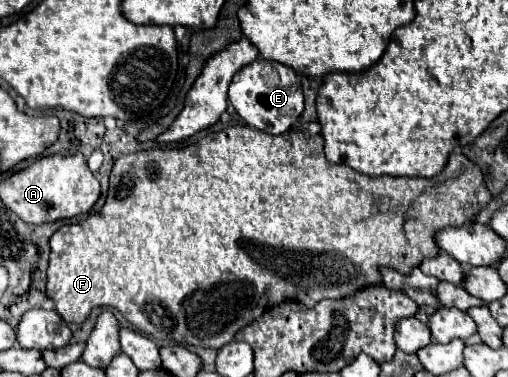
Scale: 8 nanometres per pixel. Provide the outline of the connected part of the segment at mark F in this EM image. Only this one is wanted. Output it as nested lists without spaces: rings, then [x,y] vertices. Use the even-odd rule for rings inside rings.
[[[294,122],[290,130],[284,134],[272,136],[250,126],[232,126],[220,132],[208,134],[200,138],[196,144],[188,144],[184,148],[170,150],[140,150],[132,154],[122,154],[110,172],[108,196],[98,214],[92,214],[80,222],[66,224],[58,232],[50,236],[50,260],[46,272],[46,296],[54,302],[54,310],[60,314],[64,322],[84,322],[92,308],[112,306],[116,308],[130,324],[134,324],[144,334],[156,340],[172,340],[176,344],[190,344],[202,348],[222,348],[224,344],[234,340],[234,334],[260,318],[266,306],[262,304],[264,294],[270,286],[278,284],[282,298],[296,300],[302,304],[316,304],[322,298],[344,298],[368,284],[382,284],[380,266],[392,266],[398,272],[410,272],[410,268],[418,266],[424,256],[436,256],[438,246],[434,236],[438,230],[446,226],[462,226],[474,220],[474,214],[484,208],[492,200],[492,194],[484,186],[484,178],[480,168],[472,164],[460,150],[452,150],[448,156],[448,164],[434,178],[394,178],[394,176],[366,176],[354,172],[348,166],[330,164],[324,158],[324,142],[320,136],[318,122]],[[154,166],[158,166],[158,176],[154,178]]]

